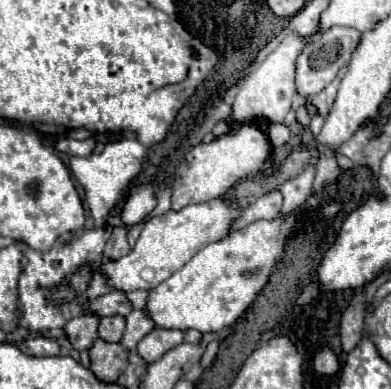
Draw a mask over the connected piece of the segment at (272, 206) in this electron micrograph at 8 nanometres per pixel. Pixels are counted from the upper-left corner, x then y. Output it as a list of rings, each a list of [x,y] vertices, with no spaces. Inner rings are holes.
[[[270,192],[268,196],[258,198],[252,206],[248,206],[248,208],[240,214],[240,220],[238,220],[240,226],[236,226],[236,228],[244,228],[244,226],[248,226],[248,224],[252,224],[252,222],[256,222],[256,220],[260,220],[260,218],[270,220],[270,218],[278,216],[282,204],[283,197],[280,192]]]

